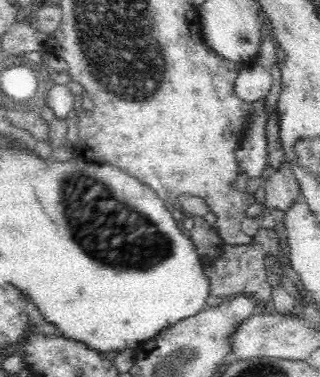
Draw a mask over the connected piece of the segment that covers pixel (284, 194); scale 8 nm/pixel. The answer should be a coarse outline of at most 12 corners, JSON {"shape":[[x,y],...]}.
{"shape":[[284,161],[263,183],[263,208],[289,210],[300,199],[300,184]]}

